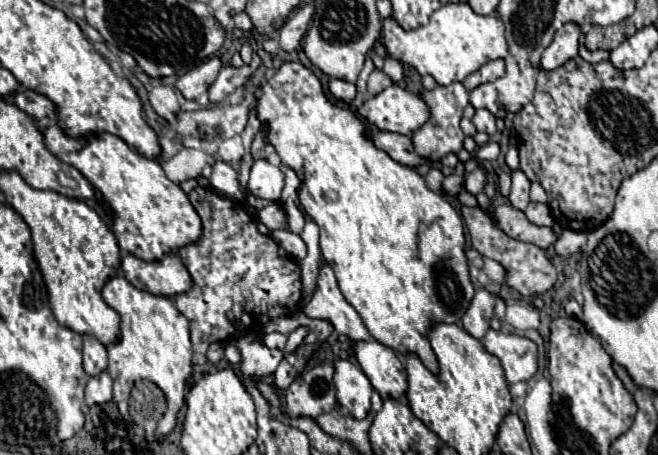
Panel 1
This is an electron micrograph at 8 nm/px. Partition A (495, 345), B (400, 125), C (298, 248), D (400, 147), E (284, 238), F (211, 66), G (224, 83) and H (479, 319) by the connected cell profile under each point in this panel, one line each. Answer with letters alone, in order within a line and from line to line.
A
B
C E
D
F
G
H

